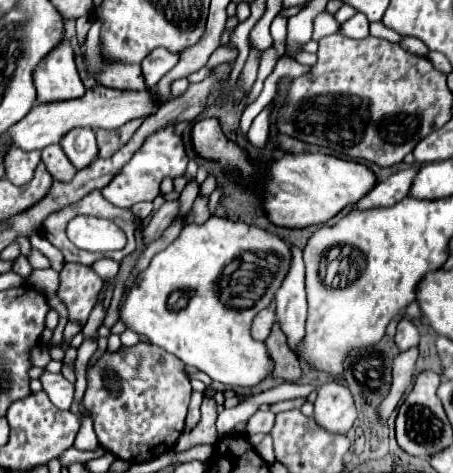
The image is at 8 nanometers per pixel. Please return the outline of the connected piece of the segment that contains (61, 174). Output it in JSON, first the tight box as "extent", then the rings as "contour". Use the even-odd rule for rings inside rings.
{"extent":[43,144,77,182],"contour":[[[51,144],[51,146],[47,146],[43,150],[43,164],[47,166],[49,174],[55,180],[69,182],[75,176],[75,172],[77,172],[77,168],[69,162],[69,158],[65,156],[65,152],[61,150],[59,144]]]}

